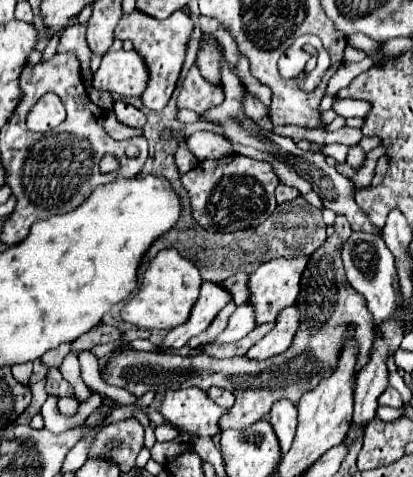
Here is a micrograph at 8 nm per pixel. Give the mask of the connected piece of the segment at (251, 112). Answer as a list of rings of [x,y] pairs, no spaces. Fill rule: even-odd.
[[[245,92],[245,96],[243,96],[243,112],[251,120],[259,120],[259,118],[267,116],[267,108],[253,94],[249,94],[249,92]]]

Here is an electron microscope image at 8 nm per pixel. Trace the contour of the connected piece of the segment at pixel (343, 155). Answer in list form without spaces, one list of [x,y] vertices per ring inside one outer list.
[[[343,144],[326,145],[320,152],[334,158],[338,163],[343,163],[347,158],[348,146]]]

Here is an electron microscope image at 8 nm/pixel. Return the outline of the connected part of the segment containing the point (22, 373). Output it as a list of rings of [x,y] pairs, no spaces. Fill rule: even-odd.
[[[27,362],[24,364],[16,364],[11,367],[11,372],[14,378],[23,385],[28,385],[29,378],[32,374],[33,364]]]

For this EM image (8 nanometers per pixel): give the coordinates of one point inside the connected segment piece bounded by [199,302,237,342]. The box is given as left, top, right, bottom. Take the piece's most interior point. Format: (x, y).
(218, 325)

